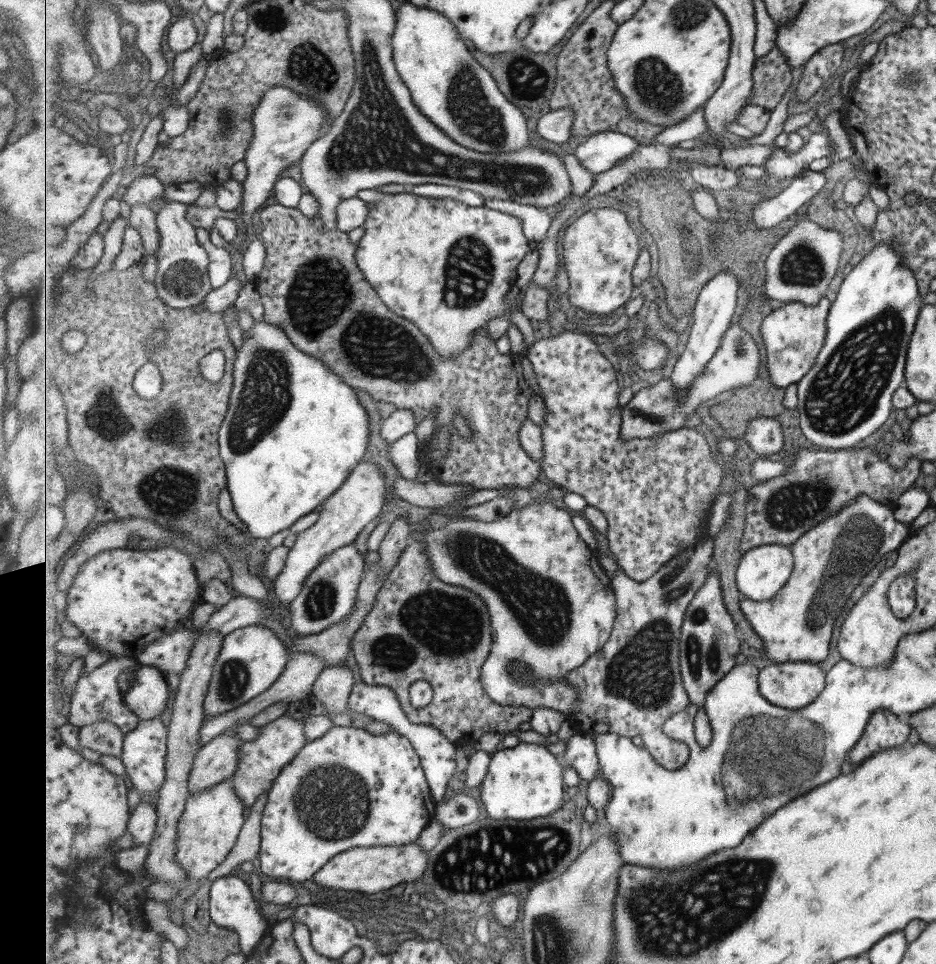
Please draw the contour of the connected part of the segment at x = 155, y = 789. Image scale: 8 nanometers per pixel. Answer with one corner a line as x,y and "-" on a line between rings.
160,716
153,720
139,720
138,727
125,734
123,740
123,754
121,762
125,764
129,780
141,795
155,795
159,793
166,781
166,765
169,750
168,727
165,727

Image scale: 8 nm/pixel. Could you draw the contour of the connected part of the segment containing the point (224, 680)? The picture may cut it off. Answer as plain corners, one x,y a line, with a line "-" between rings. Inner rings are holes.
253,625
234,630
223,640
223,649
215,665
215,673
205,697
206,718
235,710
247,705
259,695
266,693
282,677
290,662
289,650
273,630

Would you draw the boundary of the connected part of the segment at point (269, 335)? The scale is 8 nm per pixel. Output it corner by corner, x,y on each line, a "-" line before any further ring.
262,320
254,323
250,333
245,335
240,349
236,351
237,360
234,368
234,389
230,396
230,409
226,414
220,430
220,454
226,462
228,490
232,494
232,502
240,519
248,526
254,538
269,538
275,532
291,528
303,515
314,513
321,504
345,484
350,474
358,468
367,454
369,436
371,436
371,422
365,406
361,404
355,389
341,375
338,375
323,359
299,350
290,339
290,336
280,327
270,325

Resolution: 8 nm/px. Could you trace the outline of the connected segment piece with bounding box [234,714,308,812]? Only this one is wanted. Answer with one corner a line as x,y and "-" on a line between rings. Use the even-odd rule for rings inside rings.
281,715
279,718
264,725
255,740
244,742
239,749
239,768
234,773
234,786
237,794
243,799
245,810
251,808
263,796
274,788
274,782
281,771
295,760
295,757
306,748
308,738
305,736
305,720

